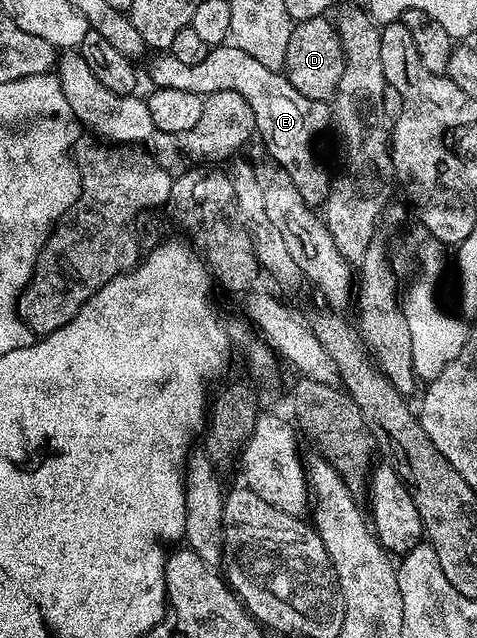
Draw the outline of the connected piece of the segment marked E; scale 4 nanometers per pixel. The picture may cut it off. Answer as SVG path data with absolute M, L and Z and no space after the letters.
M233 44L211 48L201 64L183 64L169 52L158 52L153 57L150 78L157 88L180 88L184 92L196 92L203 96L212 92L240 92L240 96L244 96L252 107L257 137L262 137L267 152L274 157L271 159L292 176L292 182L300 188L300 196L304 196L309 206L318 208L325 203L332 175L318 159L318 150L314 145L332 122L332 110L327 103L308 100L304 92L296 92L285 73L264 68L260 60L248 56L248 52Z

